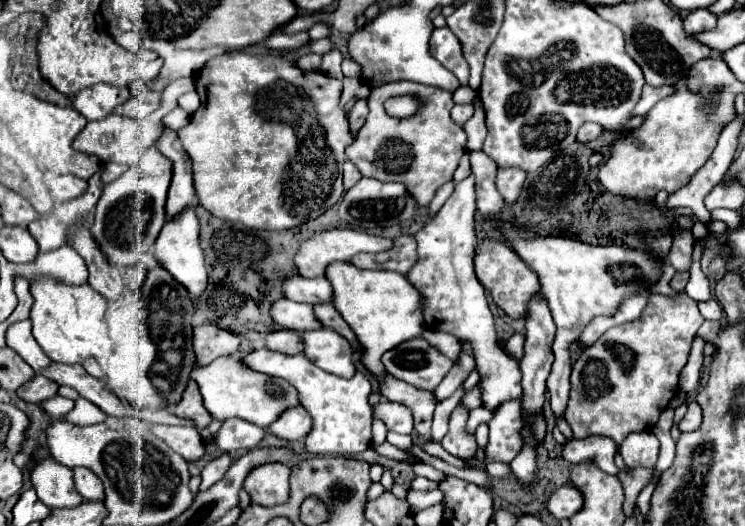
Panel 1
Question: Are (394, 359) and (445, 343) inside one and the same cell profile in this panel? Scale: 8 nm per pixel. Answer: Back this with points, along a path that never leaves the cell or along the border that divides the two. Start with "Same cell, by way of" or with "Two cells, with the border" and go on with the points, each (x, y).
Two cells, with the border (422, 337), (429, 342), (430, 346), (434, 346), (444, 356), (450, 358), (454, 364)

